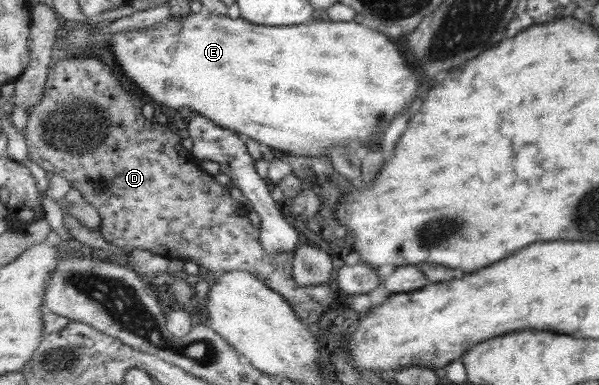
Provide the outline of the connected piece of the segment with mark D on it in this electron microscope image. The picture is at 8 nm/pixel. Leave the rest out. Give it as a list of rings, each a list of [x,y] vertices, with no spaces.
[[[61,57],[55,61],[50,69],[47,83],[45,86],[45,97],[43,101],[36,105],[28,114],[27,125],[25,128],[24,138],[26,139],[27,146],[27,158],[40,165],[42,169],[66,179],[71,186],[76,188],[84,197],[86,202],[95,206],[103,217],[103,223],[101,226],[101,233],[103,237],[112,244],[122,247],[128,252],[135,248],[149,250],[154,253],[160,253],[160,256],[168,257],[169,259],[181,259],[195,262],[200,266],[203,272],[207,272],[210,279],[218,278],[222,275],[228,274],[230,271],[246,271],[252,273],[254,276],[259,277],[270,288],[275,289],[276,292],[282,296],[286,296],[290,300],[291,305],[298,312],[299,319],[304,323],[310,324],[318,322],[318,318],[322,316],[323,312],[328,310],[330,302],[334,300],[334,292],[330,290],[330,286],[312,285],[304,286],[295,281],[294,268],[295,268],[295,253],[294,252],[281,252],[280,254],[268,254],[267,249],[263,247],[262,237],[260,236],[261,227],[256,228],[248,214],[250,211],[246,209],[246,206],[238,200],[234,200],[230,196],[230,192],[227,187],[222,186],[220,182],[216,182],[213,176],[208,173],[202,172],[197,158],[193,155],[193,152],[188,152],[182,144],[182,139],[185,136],[184,131],[180,131],[178,127],[174,127],[170,124],[158,124],[156,122],[146,118],[142,114],[142,106],[144,102],[140,98],[136,98],[133,94],[130,94],[130,90],[126,90],[120,82],[118,76],[114,76],[114,68],[103,64],[100,59],[95,58],[76,58],[72,59]]]

